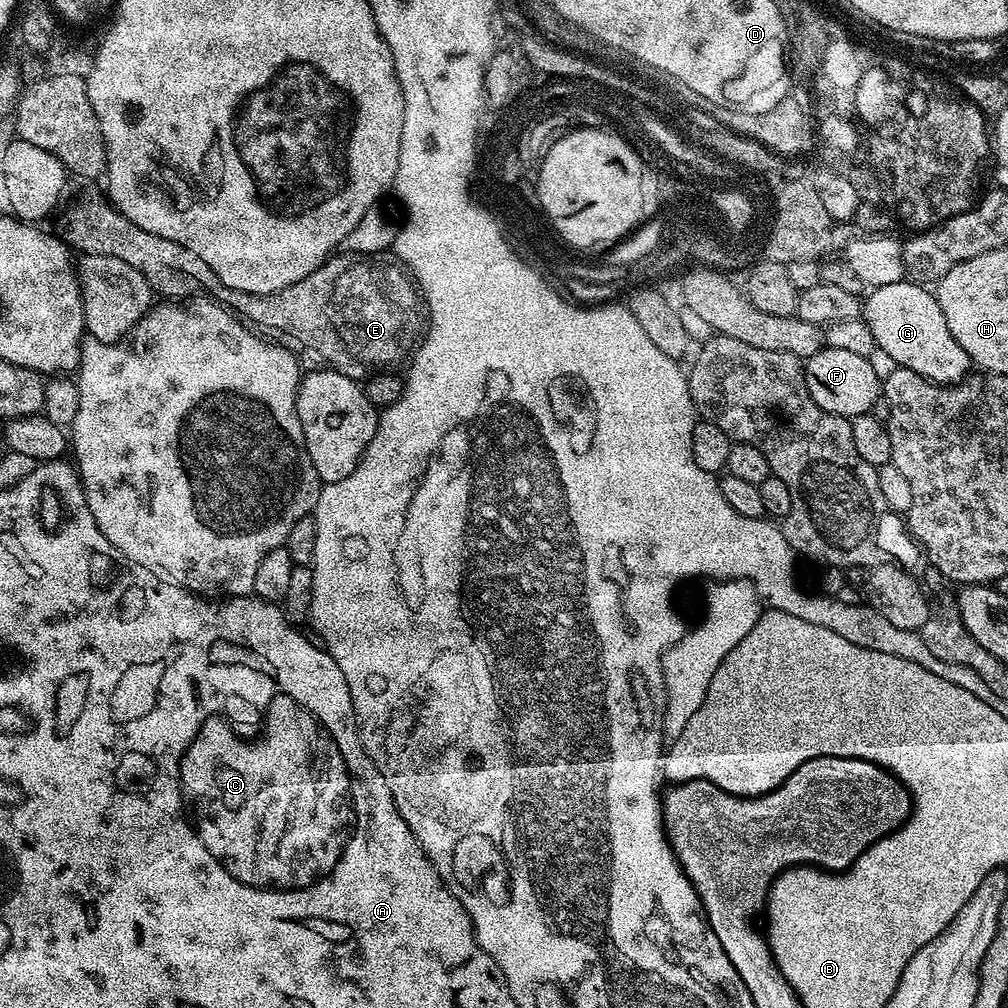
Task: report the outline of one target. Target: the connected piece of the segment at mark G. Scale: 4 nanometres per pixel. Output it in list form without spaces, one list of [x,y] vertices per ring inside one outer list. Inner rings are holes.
[[[903,280],[873,289],[862,304],[862,318],[870,326],[877,347],[887,352],[899,367],[914,370],[937,384],[959,383],[969,373],[972,363],[968,355],[950,334],[946,326],[945,315],[938,306],[935,295],[921,283]]]

